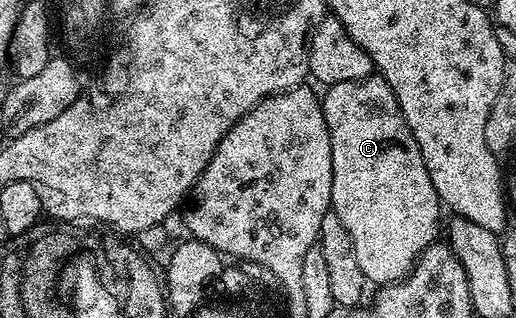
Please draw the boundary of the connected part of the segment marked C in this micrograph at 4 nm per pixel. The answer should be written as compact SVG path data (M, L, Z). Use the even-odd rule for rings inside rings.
M380 74L369 76L366 80L352 80L351 82L339 82L328 85L321 96L321 109L323 118L327 122L327 130L331 134L331 166L333 177L331 178L331 210L347 226L347 234L351 234L351 246L355 246L355 258L359 261L359 270L363 270L366 281L370 285L384 286L393 284L396 280L402 280L413 269L413 264L438 239L437 231L442 231L441 212L443 205L437 197L435 186L431 186L431 174L427 174L427 166L423 162L423 154L419 150L419 142L415 142L415 134L411 134L411 126L407 126L407 118L403 118L403 110L390 86Z

